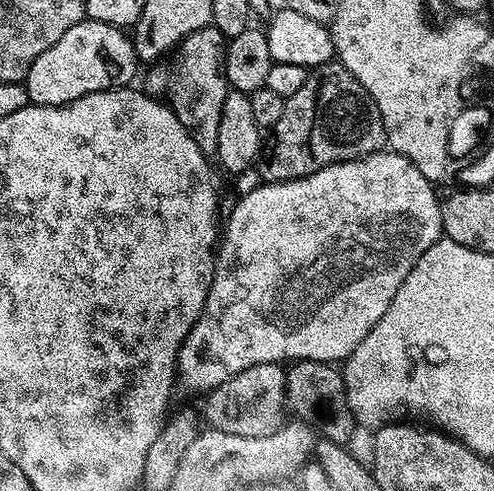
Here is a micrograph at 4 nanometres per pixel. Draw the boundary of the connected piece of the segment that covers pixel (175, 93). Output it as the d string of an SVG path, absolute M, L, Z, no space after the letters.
M212 25L199 29L177 44L168 61L152 64L143 84L148 94L163 97L175 117L179 117L179 121L191 133L195 145L206 153L216 152L219 117L223 117L223 101L227 101L231 90L223 74L226 46L225 36L219 35Z

